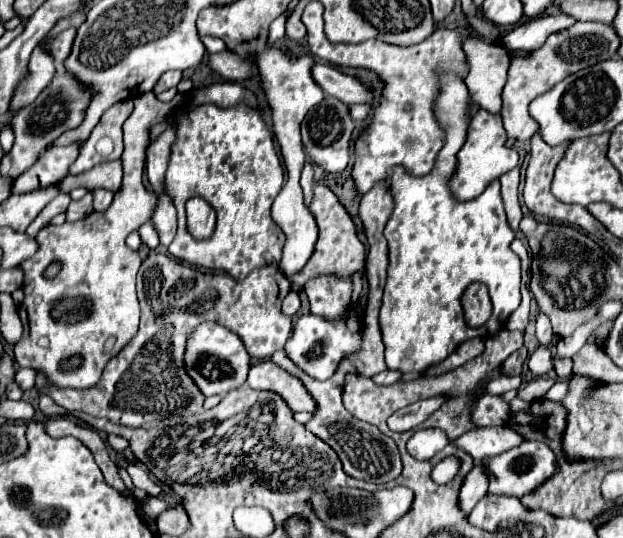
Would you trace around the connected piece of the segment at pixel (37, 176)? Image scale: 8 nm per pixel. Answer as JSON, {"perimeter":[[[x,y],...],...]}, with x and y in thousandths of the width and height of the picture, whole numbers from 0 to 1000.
{"perimeter":[[[127,266],[108,270],[108,273],[85,273],[66,284],[66,292],[53,303],[50,314],[43,314],[34,329],[21,336],[21,362],[50,359],[59,351],[72,351],[79,344],[88,344],[101,336],[111,325],[111,310],[124,296],[130,281]]]}

